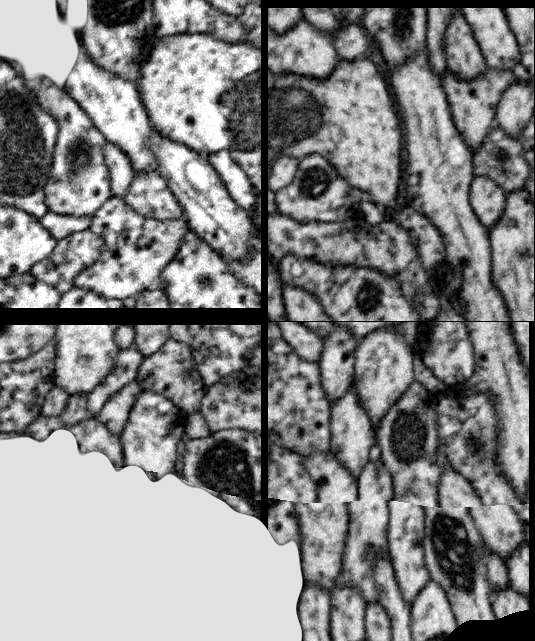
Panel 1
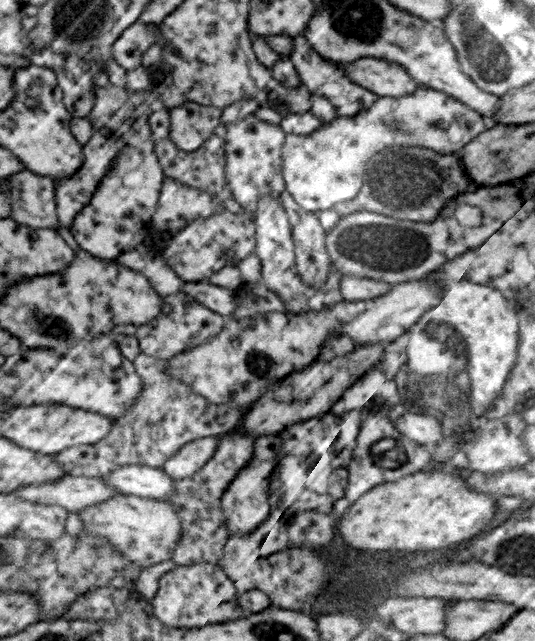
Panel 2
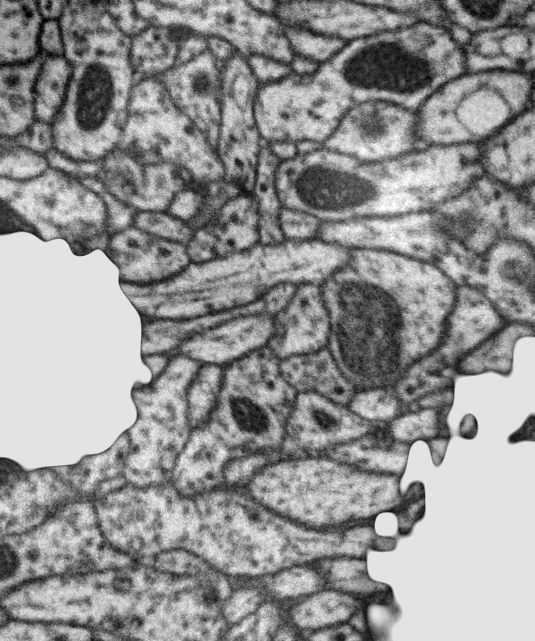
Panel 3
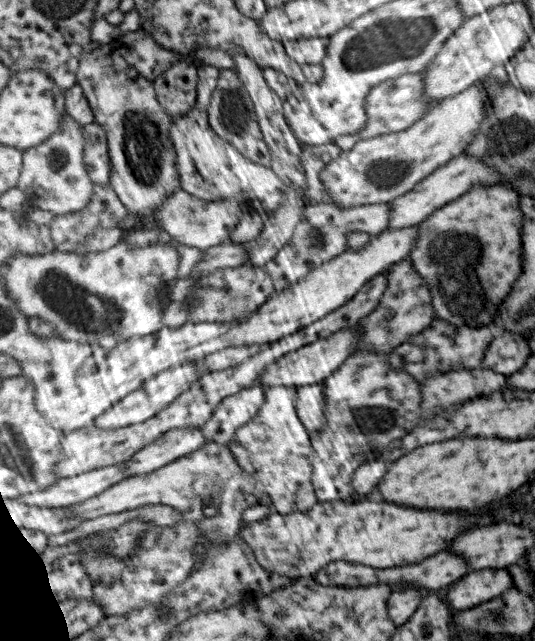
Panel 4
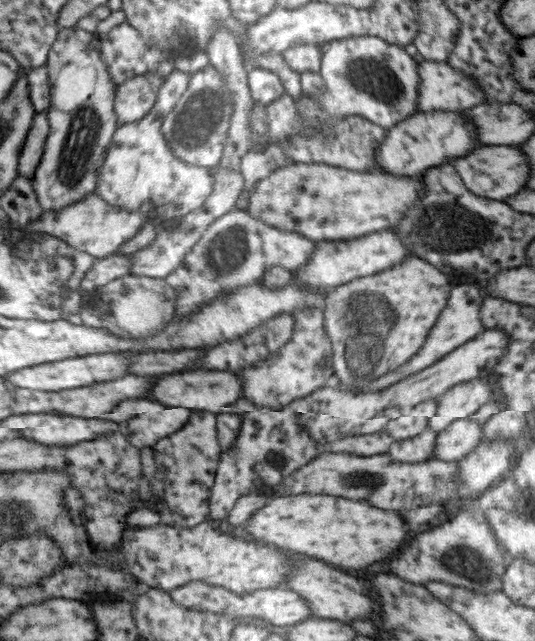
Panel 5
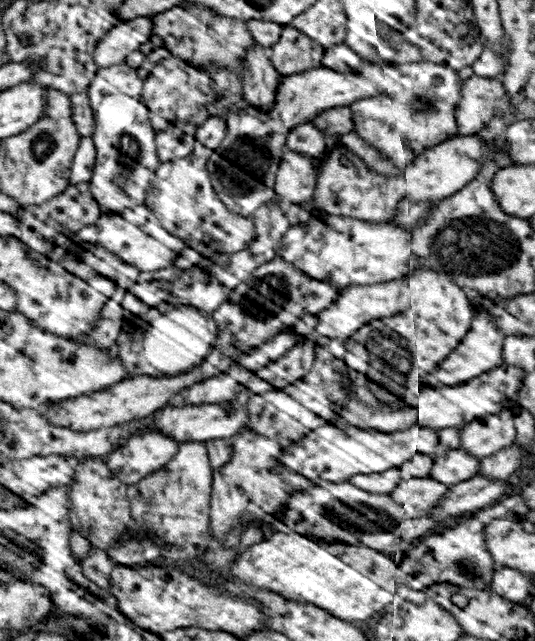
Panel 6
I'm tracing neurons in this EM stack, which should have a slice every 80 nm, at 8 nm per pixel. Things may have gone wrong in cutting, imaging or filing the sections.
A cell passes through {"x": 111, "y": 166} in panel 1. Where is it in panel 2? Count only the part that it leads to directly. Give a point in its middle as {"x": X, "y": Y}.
{"x": 352, "y": 289}

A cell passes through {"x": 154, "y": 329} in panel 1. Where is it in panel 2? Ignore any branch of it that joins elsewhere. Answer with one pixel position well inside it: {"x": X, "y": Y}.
{"x": 222, "y": 302}

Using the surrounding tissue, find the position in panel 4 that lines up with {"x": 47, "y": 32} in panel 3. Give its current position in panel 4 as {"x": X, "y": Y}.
{"x": 75, "y": 100}

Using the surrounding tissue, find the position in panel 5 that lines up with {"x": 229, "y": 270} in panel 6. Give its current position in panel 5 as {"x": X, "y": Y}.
{"x": 179, "y": 233}

